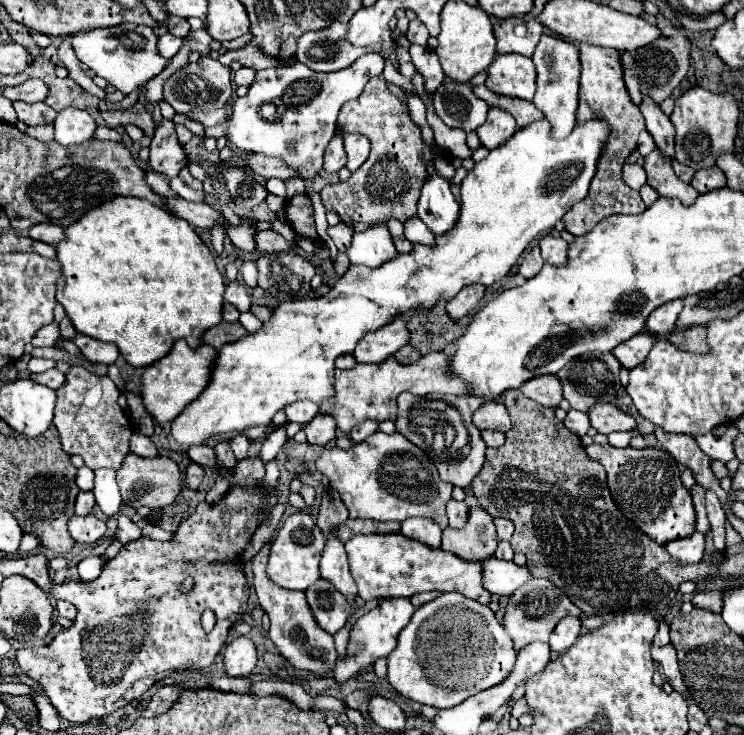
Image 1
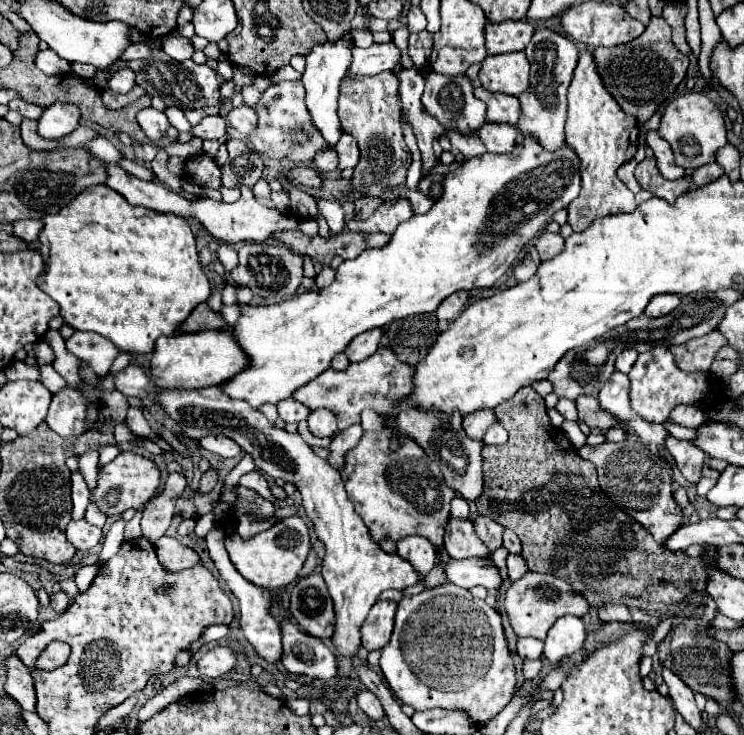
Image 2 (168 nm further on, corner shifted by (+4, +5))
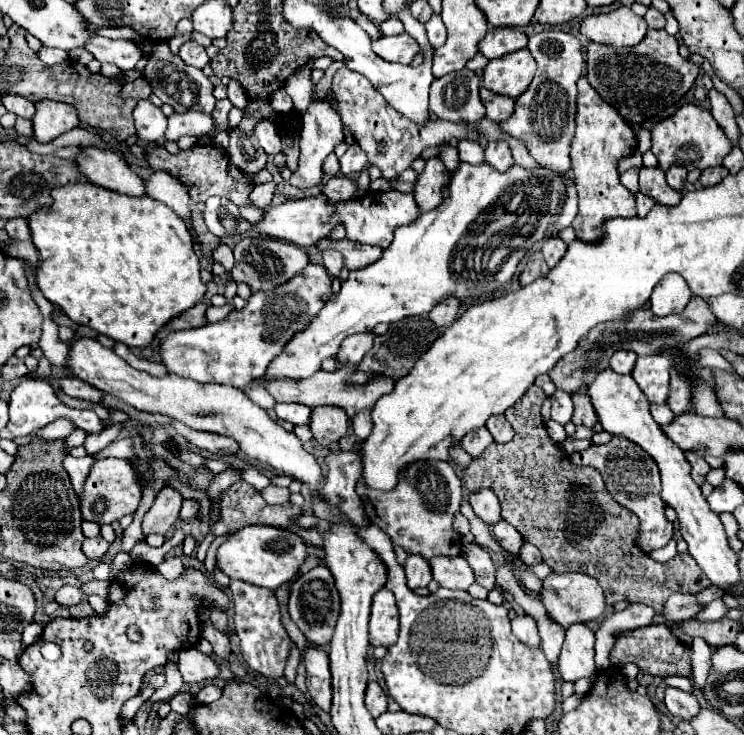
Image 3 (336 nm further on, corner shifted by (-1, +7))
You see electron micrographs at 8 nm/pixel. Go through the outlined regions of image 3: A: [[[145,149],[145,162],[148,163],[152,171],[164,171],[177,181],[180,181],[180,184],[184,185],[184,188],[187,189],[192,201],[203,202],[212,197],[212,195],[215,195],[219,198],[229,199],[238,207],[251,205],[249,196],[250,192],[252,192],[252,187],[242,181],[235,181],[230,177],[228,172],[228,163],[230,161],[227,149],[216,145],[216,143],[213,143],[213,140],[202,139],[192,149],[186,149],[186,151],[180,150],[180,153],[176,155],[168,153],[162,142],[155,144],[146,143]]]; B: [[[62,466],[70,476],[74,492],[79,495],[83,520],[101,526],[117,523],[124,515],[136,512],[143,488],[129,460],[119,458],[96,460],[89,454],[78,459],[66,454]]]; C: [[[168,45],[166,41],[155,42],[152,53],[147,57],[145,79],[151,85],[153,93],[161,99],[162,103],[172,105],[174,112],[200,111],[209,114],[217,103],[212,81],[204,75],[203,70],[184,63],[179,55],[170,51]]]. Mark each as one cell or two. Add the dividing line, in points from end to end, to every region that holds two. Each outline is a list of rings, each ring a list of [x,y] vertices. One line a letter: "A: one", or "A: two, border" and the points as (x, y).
A: one
B: two, border (96, 461), (86, 473), (80, 496)
C: one

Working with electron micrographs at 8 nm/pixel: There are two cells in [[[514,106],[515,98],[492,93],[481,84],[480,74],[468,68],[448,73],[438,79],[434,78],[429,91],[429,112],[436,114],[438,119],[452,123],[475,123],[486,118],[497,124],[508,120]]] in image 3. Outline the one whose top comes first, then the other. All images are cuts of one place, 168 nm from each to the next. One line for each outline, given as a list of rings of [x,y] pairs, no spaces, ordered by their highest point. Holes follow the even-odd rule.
[[[465,68],[434,78],[429,91],[429,112],[452,123],[475,123],[485,118],[479,95],[480,74]]]
[[[483,85],[479,90],[481,101],[485,108],[485,118],[496,124],[507,121],[514,111],[515,98],[492,93]]]

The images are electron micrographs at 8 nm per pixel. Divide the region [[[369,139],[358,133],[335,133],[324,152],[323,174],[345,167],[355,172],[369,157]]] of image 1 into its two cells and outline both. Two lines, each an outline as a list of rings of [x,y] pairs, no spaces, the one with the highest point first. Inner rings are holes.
[[[335,133],[324,152],[323,174],[338,173],[346,166],[347,155],[343,145],[342,133]]]
[[[342,133],[343,145],[347,155],[346,168],[355,172],[369,157],[369,139],[358,133]]]

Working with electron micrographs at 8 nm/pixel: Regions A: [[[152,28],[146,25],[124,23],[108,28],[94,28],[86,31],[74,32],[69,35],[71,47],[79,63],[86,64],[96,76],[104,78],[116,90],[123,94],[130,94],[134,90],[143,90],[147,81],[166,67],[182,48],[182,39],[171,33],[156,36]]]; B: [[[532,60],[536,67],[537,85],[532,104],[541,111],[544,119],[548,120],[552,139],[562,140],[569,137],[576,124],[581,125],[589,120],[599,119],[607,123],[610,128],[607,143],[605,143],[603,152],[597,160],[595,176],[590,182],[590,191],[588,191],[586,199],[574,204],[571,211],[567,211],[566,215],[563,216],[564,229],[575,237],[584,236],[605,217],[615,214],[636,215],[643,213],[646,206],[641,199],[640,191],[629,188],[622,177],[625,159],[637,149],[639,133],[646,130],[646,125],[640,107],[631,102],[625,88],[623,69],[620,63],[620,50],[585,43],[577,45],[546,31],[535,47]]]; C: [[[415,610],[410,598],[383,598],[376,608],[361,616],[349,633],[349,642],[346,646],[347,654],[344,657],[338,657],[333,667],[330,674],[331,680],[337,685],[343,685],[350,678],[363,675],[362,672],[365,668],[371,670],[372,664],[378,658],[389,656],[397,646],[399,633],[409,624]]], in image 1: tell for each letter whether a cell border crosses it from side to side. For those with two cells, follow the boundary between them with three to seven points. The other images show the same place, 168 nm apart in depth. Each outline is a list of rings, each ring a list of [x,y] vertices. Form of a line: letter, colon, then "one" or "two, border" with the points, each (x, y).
A: two, border (158, 37), (155, 42), (155, 49), (163, 58), (168, 60)
B: two, border (578, 45), (580, 73), (578, 103), (575, 112), (575, 121), (577, 123)
C: one

